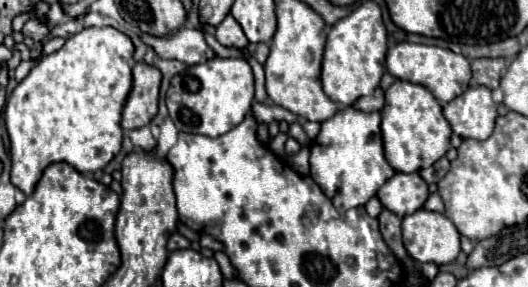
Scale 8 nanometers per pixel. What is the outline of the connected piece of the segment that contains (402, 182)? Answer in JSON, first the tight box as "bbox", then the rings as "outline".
{"bbox":[378,172,428,218],"outline":[[[396,172],[380,190],[378,198],[384,208],[394,212],[398,218],[420,210],[428,198],[428,184],[418,174]]]}

